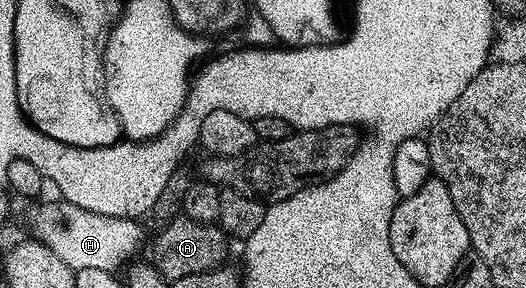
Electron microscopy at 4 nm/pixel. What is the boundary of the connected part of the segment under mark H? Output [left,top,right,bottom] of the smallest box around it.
[32,200,142,272]

